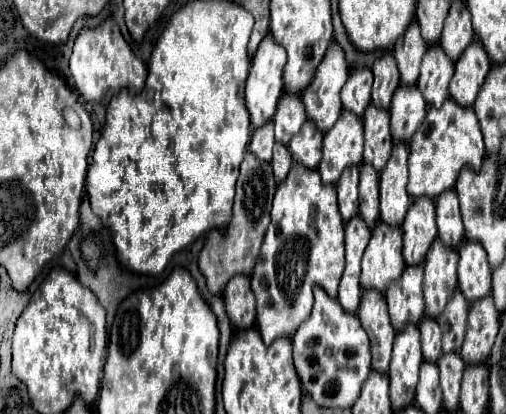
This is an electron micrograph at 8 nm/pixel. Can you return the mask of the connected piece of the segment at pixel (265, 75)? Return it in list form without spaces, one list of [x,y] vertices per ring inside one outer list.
[[[267,34],[253,56],[245,88],[247,110],[251,114],[253,128],[263,126],[263,122],[271,120],[275,114],[279,94],[283,94],[285,88],[283,86],[285,58],[287,58],[285,50],[279,44],[275,44],[271,34]]]

